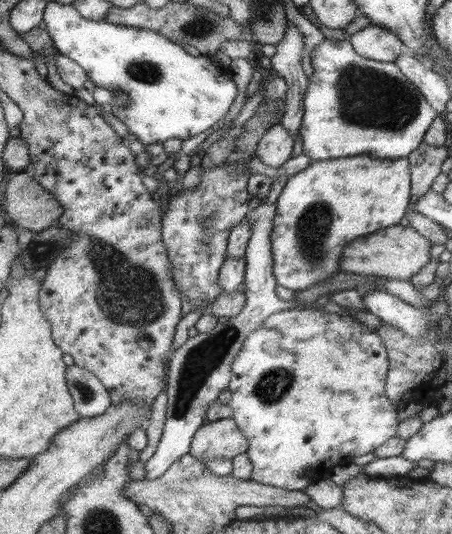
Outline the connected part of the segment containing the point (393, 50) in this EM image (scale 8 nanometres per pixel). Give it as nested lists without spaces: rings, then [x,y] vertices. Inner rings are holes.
[[[368,24],[351,34],[349,42],[356,55],[377,62],[393,62],[400,52],[405,51],[404,44],[396,34],[374,24]]]

